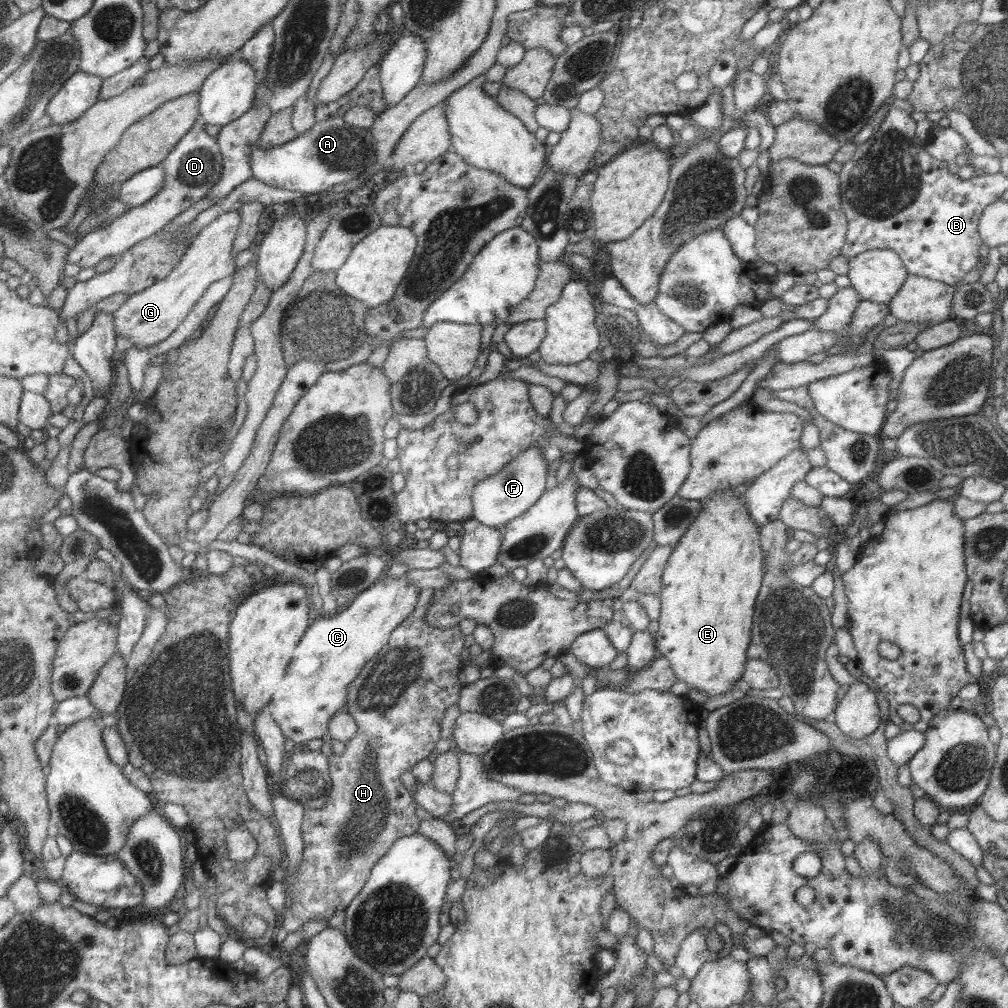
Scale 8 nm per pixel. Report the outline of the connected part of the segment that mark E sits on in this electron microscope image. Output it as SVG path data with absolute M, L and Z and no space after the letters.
M732 488L719 490L719 492L713 492L707 500L700 501L703 506L701 506L701 510L699 510L695 522L691 522L691 526L685 530L685 534L681 536L681 540L672 548L665 569L662 572L661 590L658 593L660 598L659 628L657 628L657 634L652 636L656 650L661 656L664 656L668 660L678 680L685 682L686 686L689 688L696 688L701 692L707 693L709 697L729 691L730 686L735 680L740 678L743 672L744 662L747 660L746 648L751 640L755 599L757 598L762 575L764 574L763 557L759 544L759 527L751 518L747 518L747 510L745 510L745 504L743 504L743 497L739 495L736 496L731 491Z

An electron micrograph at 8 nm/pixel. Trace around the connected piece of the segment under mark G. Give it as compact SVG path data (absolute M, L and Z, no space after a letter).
M237 211L220 214L192 238L175 266L163 277L163 280L151 284L142 292L129 295L127 300L115 312L112 312L116 337L119 335L127 337L135 348L147 348L167 338L181 322L185 322L192 306L203 296L209 284L231 275L237 269L230 254L231 241L239 228L239 222L241 222L241 214Z

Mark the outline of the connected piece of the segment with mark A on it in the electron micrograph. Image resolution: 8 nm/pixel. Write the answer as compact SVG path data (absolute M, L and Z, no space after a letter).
M342 116L331 117L316 122L303 135L286 144L267 149L255 144L249 152L251 176L275 188L303 195L317 194L330 189L333 184L347 184L373 166L375 151L371 151L371 141L371 133L367 129L349 126Z

